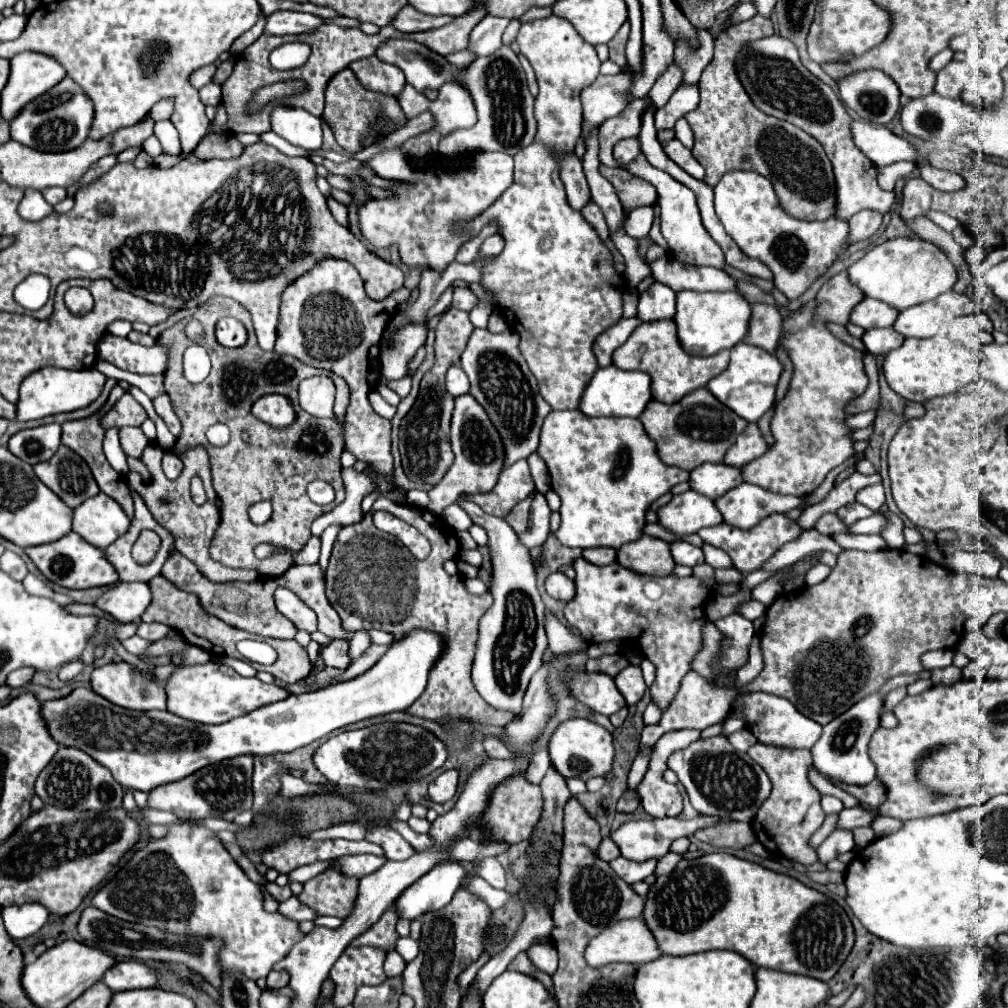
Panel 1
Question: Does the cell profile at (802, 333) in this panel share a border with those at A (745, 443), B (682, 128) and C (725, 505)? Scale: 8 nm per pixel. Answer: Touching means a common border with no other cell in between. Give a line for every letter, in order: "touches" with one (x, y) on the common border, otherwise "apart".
A: touches (755, 458)
B: apart
C: touches (796, 495)

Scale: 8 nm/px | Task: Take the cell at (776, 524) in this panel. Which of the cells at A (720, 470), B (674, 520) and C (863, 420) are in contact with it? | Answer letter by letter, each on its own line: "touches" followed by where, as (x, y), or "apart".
A: apart
B: touches (709, 526)
C: apart

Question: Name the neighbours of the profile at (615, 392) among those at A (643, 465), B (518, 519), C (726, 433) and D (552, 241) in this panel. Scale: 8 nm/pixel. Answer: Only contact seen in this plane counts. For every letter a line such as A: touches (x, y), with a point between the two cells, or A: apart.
A: touches (605, 416)
B: apart
C: touches (645, 408)
D: touches (586, 387)

